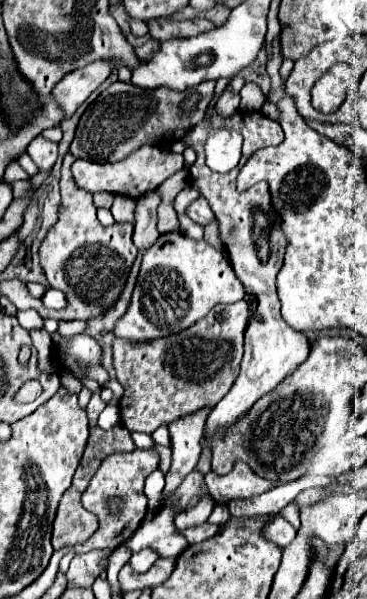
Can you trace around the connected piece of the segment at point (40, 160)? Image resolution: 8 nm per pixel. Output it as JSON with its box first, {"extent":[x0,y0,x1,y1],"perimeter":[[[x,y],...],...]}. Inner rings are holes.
{"extent":[27,135,57,171],"perimeter":[[[43,135],[35,137],[29,147],[27,147],[29,157],[33,159],[33,163],[43,171],[43,169],[51,169],[53,163],[57,161],[57,143],[47,141]]]}

